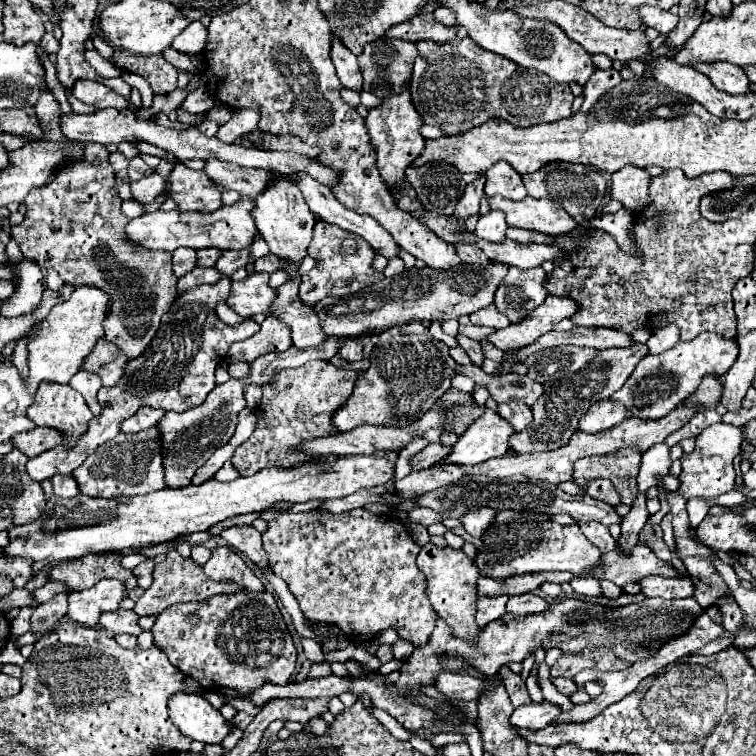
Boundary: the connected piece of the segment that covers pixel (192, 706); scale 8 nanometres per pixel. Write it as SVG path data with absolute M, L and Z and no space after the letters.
M172 694L168 700L168 714L172 724L192 740L220 744L230 732L228 722L202 694Z

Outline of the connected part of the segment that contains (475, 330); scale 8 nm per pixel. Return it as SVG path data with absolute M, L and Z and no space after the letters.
M463 315L458 320L459 322L459 333L464 334L470 339L481 341L487 338L488 335L496 331L495 328L476 326L471 324L468 315Z

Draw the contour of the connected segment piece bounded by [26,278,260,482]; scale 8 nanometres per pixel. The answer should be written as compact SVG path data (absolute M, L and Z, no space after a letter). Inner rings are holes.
M222 278L218 280L218 284L196 286L178 296L172 302L170 310L162 316L160 328L154 336L154 344L150 344L150 350L126 364L126 374L118 384L110 388L102 386L98 390L98 402L102 404L102 412L98 418L90 420L86 432L78 438L78 444L70 448L66 448L66 444L60 444L58 448L30 458L26 466L30 478L42 482L46 478L52 478L54 474L72 474L100 444L112 440L120 432L120 424L128 420L140 406L186 412L202 404L210 390L216 386L214 370L226 358L230 344L246 340L260 330L260 324L252 318L230 326L216 316L216 306L218 302L228 300L230 288L232 280Z

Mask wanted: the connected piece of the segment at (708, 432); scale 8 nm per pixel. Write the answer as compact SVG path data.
M712 424L704 428L696 436L696 448L690 454L684 454L680 458L682 472L678 476L680 488L678 494L688 502L692 498L700 500L714 500L734 488L734 458L738 456L738 448L742 442L742 430L730 424Z

